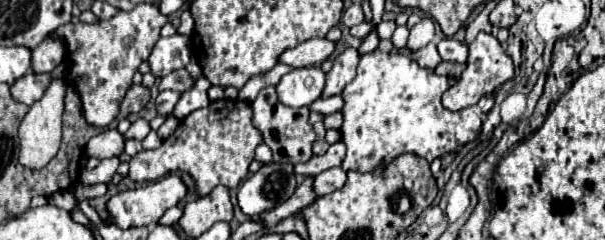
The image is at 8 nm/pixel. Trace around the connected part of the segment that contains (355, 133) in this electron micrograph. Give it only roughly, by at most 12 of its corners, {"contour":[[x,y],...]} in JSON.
{"contour":[[373,50],[343,90],[343,168],[475,140],[481,108],[443,108],[449,80]]}

